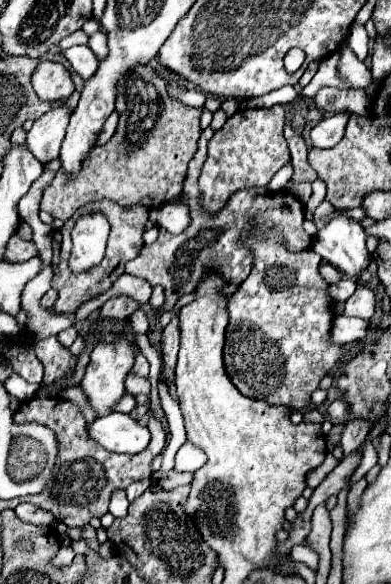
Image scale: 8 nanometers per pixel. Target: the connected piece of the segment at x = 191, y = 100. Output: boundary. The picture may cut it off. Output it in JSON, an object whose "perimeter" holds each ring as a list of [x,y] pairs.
{"perimeter":[[[168,87],[169,96],[173,99],[179,99],[183,104],[192,107],[203,107],[206,101],[206,95],[197,89],[188,89],[186,92],[179,92],[172,87]]]}

